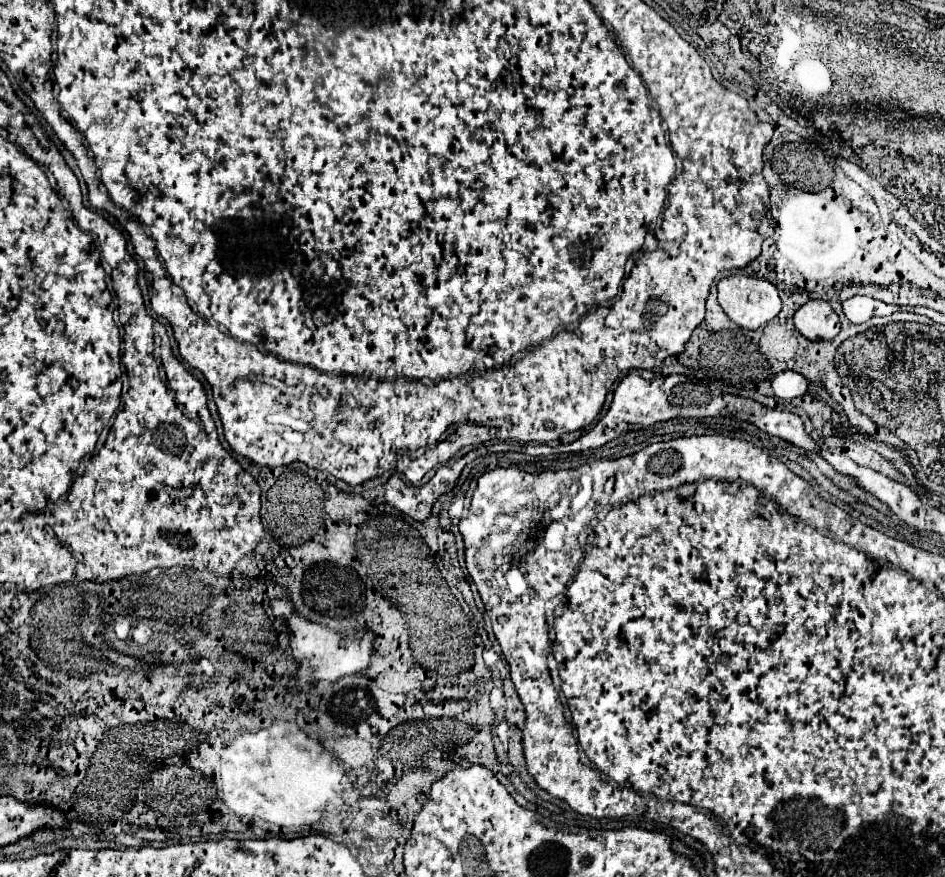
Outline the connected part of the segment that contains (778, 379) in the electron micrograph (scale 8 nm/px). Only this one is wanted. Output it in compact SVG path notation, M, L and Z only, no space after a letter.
M792 370L778 372L772 378L774 396L776 398L782 398L782 400L792 400L796 396L802 396L806 392L806 388L808 388L808 380L802 374L792 372Z

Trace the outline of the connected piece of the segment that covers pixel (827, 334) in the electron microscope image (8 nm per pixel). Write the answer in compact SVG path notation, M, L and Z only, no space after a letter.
M824 300L806 302L796 310L794 326L808 340L832 340L840 332L840 318Z

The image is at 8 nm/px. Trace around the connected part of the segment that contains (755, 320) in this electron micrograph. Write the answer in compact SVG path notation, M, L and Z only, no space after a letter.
M744 274L728 276L718 282L718 302L734 324L748 328L748 330L756 330L764 322L774 320L782 306L780 298L778 298L778 290L772 282L768 282L764 278L756 278L756 276L744 276Z

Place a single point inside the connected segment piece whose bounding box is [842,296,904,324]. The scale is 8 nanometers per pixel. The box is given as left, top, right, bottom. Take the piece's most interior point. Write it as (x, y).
(858, 309)

